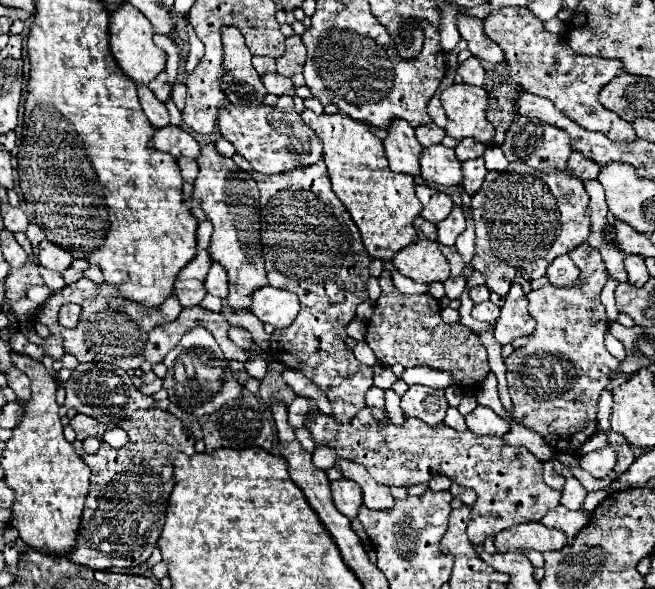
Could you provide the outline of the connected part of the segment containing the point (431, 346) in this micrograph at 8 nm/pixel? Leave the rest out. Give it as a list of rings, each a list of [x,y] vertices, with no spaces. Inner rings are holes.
[[[384,270],[380,274],[382,294],[374,304],[374,314],[366,322],[366,342],[376,354],[378,362],[384,366],[402,364],[410,366],[432,366],[438,370],[454,372],[456,386],[480,386],[480,382],[490,372],[486,348],[476,334],[462,324],[444,324],[440,316],[440,300],[432,294],[406,296],[398,292],[392,282],[392,272]]]

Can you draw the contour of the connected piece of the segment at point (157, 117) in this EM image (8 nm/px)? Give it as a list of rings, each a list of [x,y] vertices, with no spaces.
[[[138,84],[138,98],[140,98],[144,114],[148,116],[148,120],[152,122],[154,128],[162,128],[162,126],[166,126],[170,122],[166,104],[160,102],[146,84]]]

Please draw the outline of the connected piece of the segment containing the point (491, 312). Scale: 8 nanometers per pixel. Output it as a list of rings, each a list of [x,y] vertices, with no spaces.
[[[486,300],[486,302],[474,306],[472,316],[476,316],[476,320],[482,320],[482,322],[496,322],[496,318],[500,316],[500,308],[494,302]]]

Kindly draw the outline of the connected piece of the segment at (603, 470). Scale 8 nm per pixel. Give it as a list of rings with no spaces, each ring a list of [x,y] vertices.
[[[610,446],[594,450],[580,458],[580,468],[590,472],[598,480],[610,476],[614,472],[614,466],[616,466],[616,452]]]

